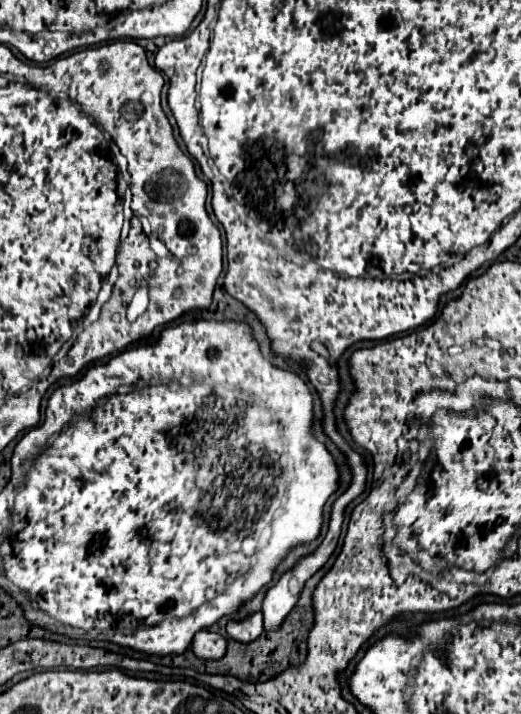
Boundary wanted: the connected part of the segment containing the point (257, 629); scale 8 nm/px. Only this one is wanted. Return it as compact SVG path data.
M260 612L250 614L250 616L242 618L242 620L230 620L230 622L226 624L226 632L228 632L234 640L244 642L244 644L256 640L256 638L262 634L262 630L264 630L264 628L262 628L262 614L260 614Z

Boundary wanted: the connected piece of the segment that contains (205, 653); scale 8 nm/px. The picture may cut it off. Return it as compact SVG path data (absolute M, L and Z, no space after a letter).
M200 630L192 638L192 650L198 658L218 660L226 652L226 638L216 634L216 632L210 632L210 630Z

